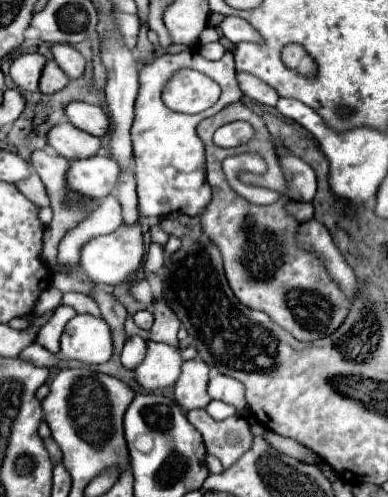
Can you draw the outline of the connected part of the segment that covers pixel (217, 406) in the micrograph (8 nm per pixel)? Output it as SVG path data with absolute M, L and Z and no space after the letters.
M212 401L212 403L206 407L206 411L210 413L210 417L214 417L214 419L218 419L218 421L236 415L236 409L234 409L232 405L222 403L222 401Z

